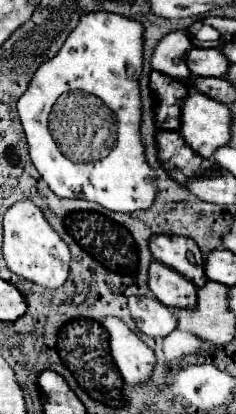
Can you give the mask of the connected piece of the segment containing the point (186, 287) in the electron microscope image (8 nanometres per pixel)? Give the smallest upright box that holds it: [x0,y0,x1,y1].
[150,262,196,308]

